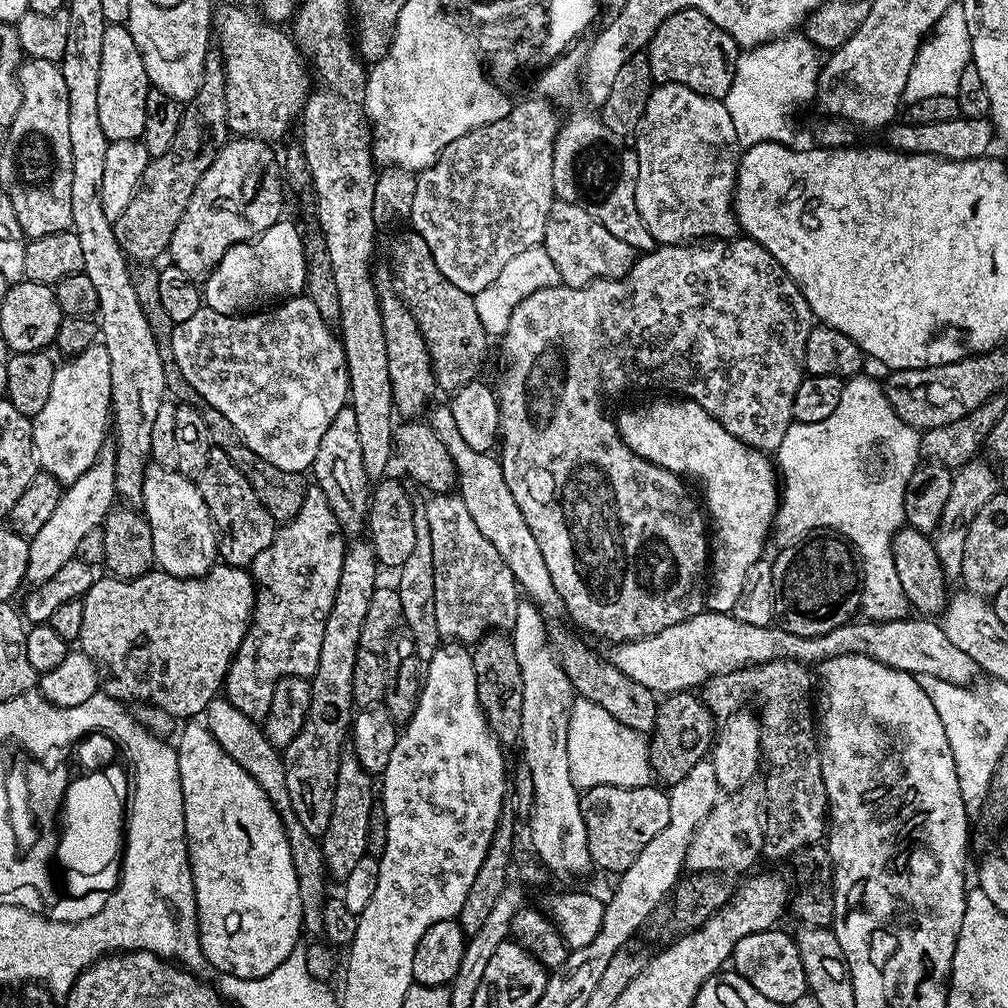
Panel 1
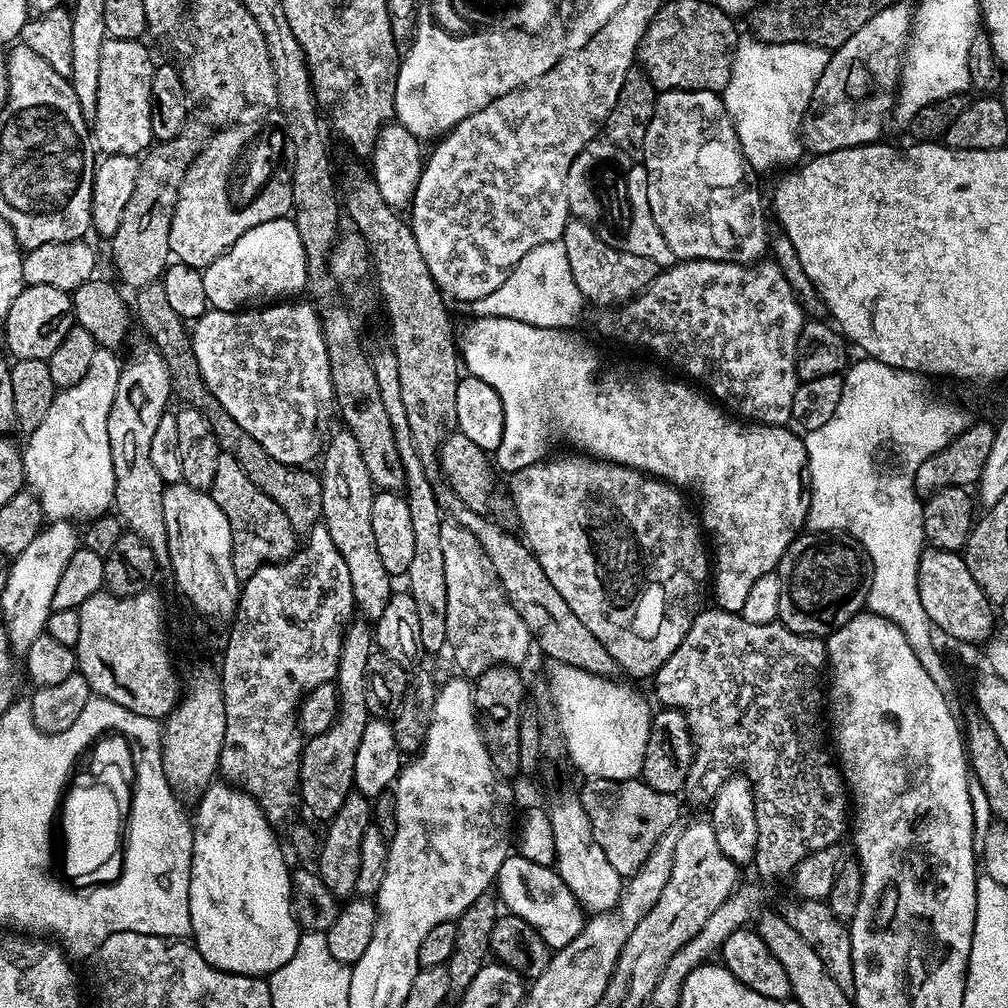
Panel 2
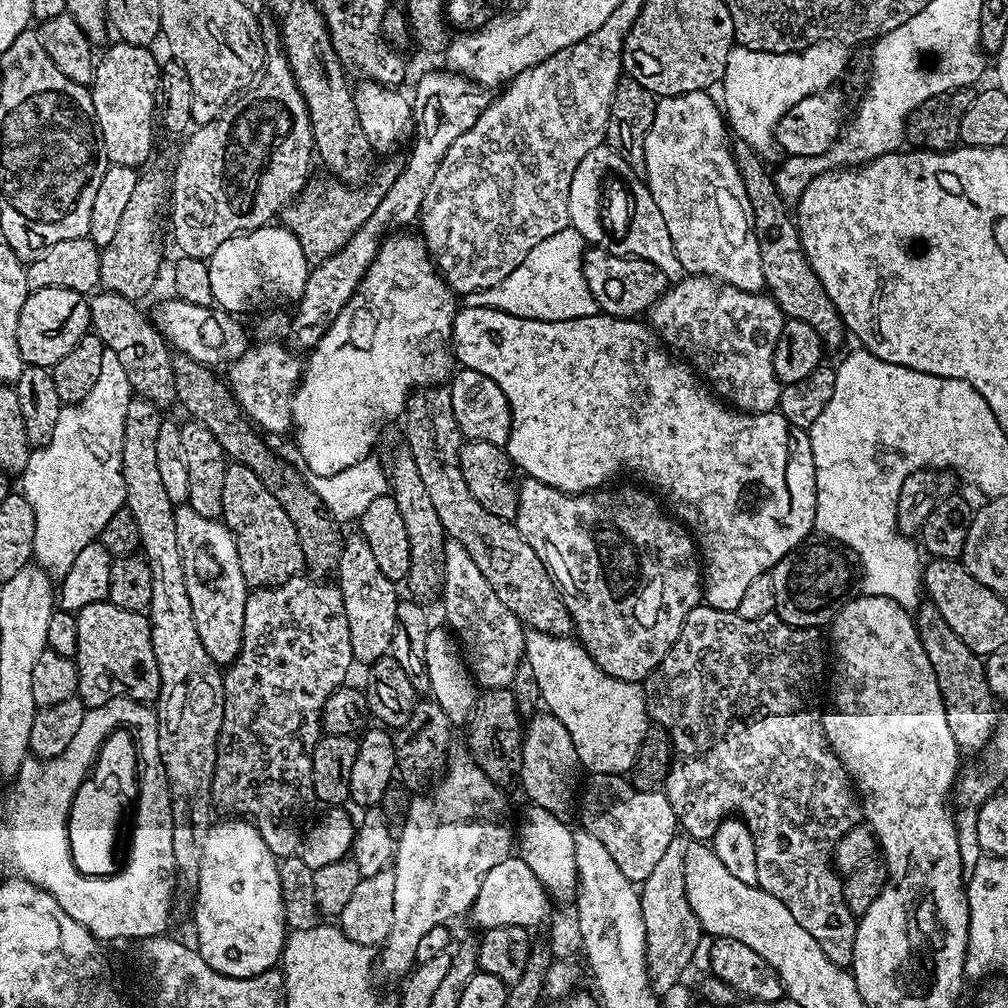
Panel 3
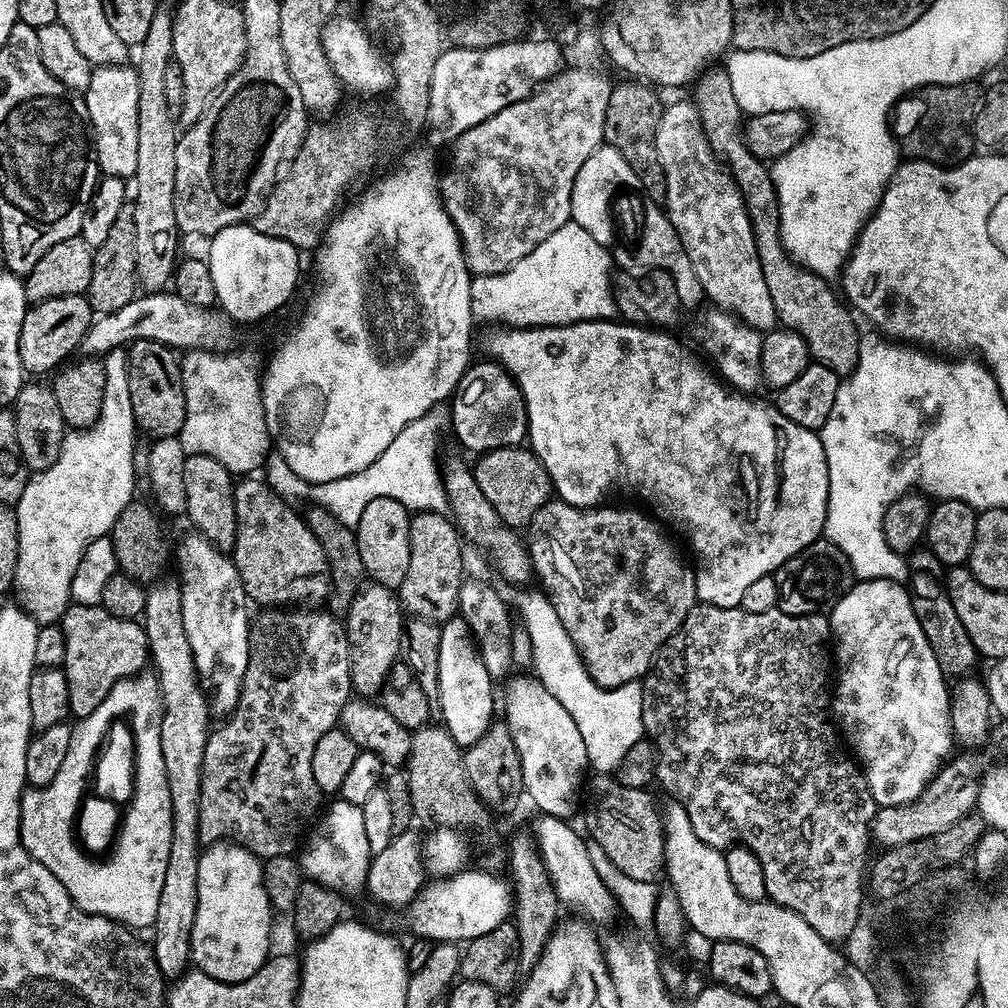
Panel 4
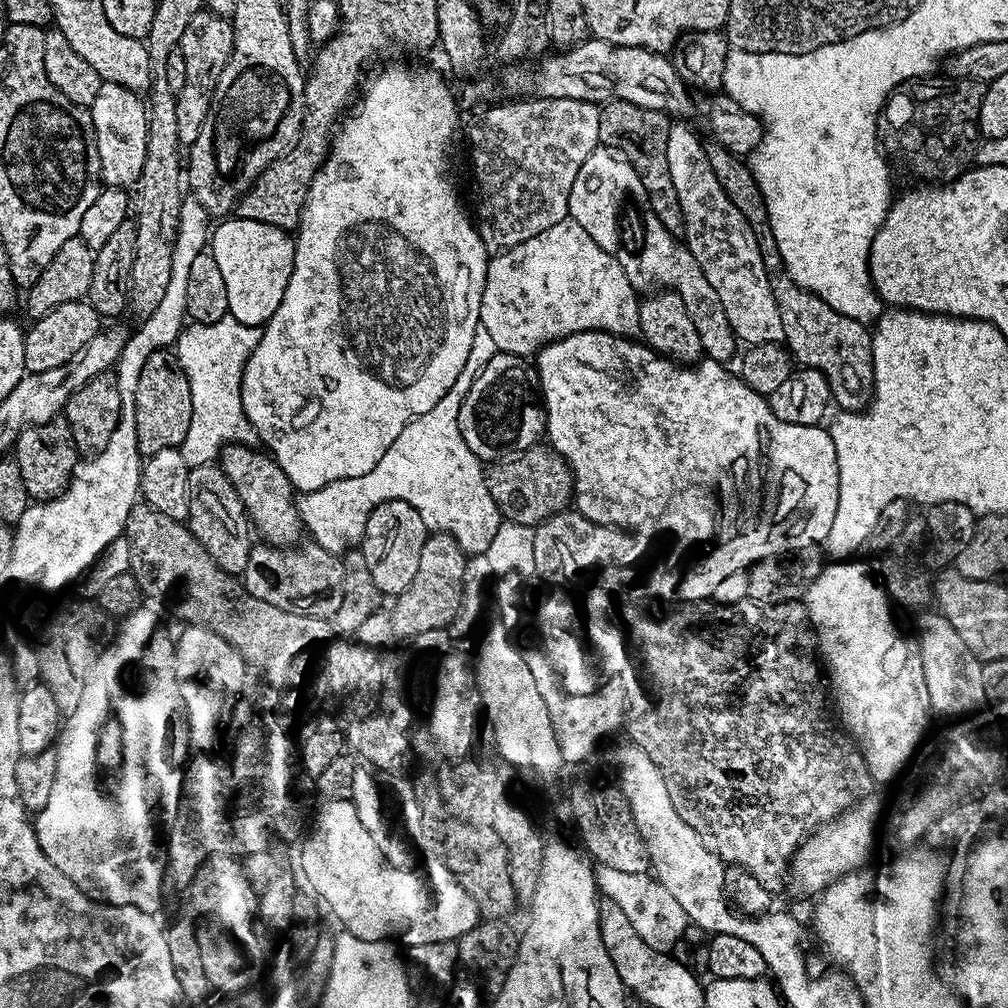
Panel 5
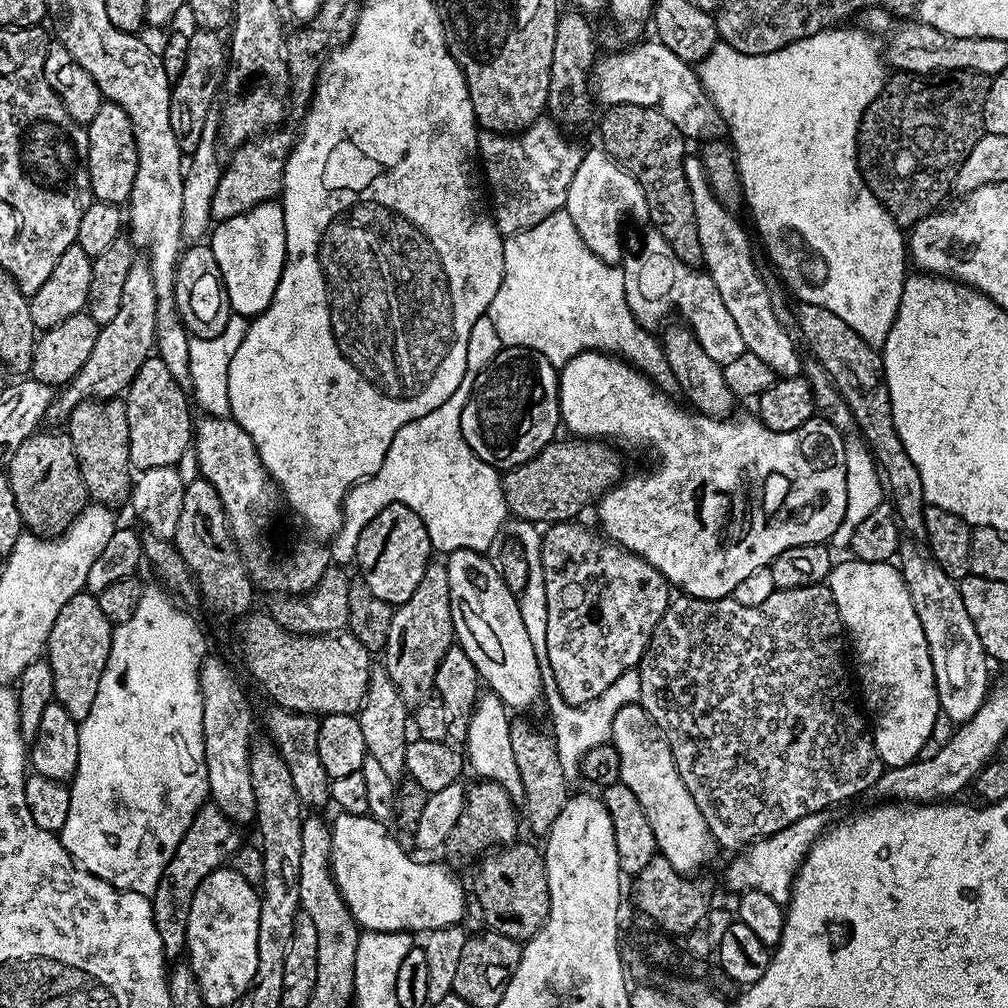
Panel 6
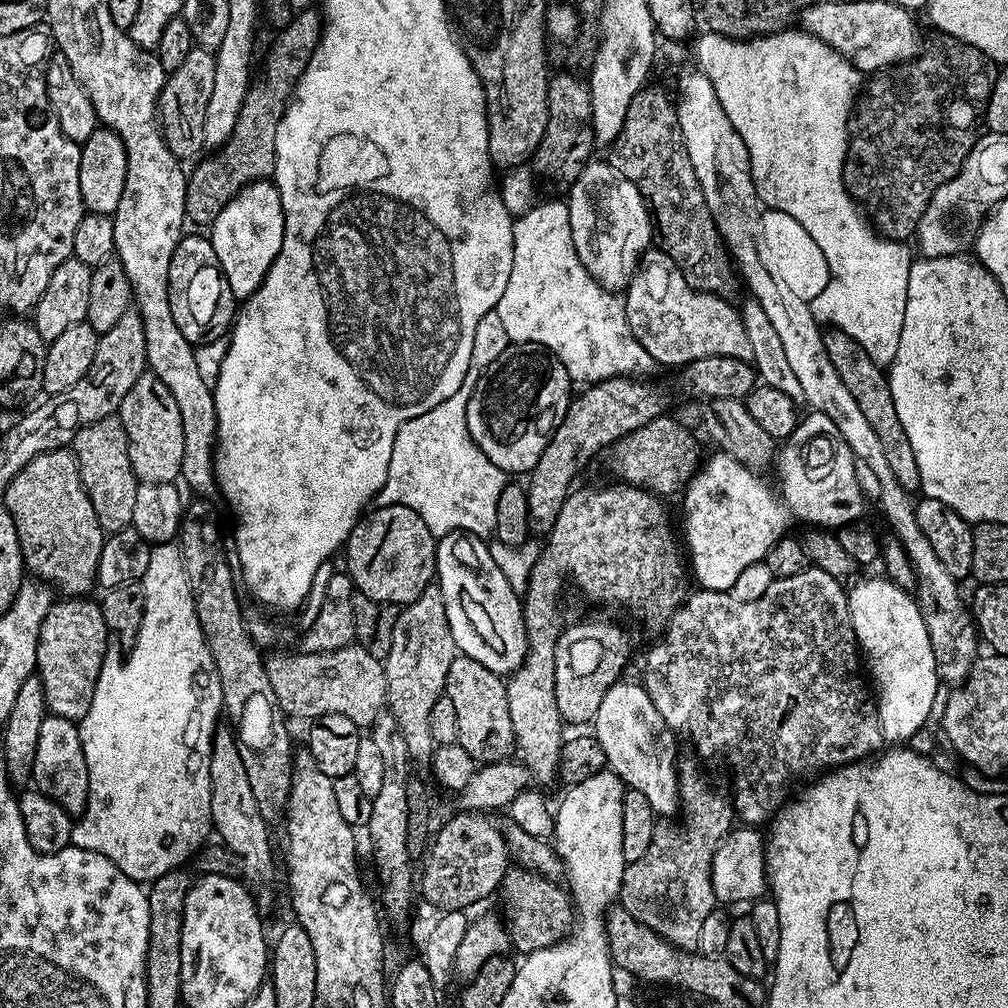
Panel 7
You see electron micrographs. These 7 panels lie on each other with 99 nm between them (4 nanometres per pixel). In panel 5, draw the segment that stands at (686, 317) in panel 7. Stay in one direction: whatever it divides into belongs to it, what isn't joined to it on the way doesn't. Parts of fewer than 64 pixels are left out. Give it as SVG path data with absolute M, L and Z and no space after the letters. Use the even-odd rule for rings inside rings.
M651 210L644 216L644 245L637 256L621 251L618 259L626 270L626 278L630 278L637 293L644 294L663 286L677 292L686 302L686 310L694 321L694 330L698 330L698 338L702 338L704 356L710 360L728 362L732 355L737 355L738 341L732 332L730 322L726 322L726 310L722 310L722 302L718 302L718 294L714 294L714 286L706 282L706 274L702 274L702 266L694 262L694 254L690 254L688 245L681 242ZM677 240L677 241L676 241ZM648 288L648 289L647 289ZM736 352L736 353L735 353Z

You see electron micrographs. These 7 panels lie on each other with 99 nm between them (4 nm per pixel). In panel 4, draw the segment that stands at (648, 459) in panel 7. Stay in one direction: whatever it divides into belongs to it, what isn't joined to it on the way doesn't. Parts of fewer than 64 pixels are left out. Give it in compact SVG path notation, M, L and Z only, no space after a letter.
M524 446L496 448L485 452L475 462L474 471L478 487L485 494L498 518L511 529L523 529L534 518L534 514L553 495L552 480L548 471L540 464L540 459Z

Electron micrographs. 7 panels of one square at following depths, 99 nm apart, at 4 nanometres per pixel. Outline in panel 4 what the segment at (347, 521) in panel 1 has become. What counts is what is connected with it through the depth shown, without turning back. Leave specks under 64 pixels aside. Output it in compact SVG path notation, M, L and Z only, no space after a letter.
M368 582L353 598L346 613L348 653L352 656L352 687L361 697L375 697L383 689L390 670L401 659L400 637L404 635L405 619L400 597L393 589Z

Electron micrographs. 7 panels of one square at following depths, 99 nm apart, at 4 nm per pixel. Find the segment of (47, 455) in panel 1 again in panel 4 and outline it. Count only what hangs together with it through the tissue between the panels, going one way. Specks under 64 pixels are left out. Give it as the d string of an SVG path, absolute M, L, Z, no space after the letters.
M109 354L103 357L106 386L102 410L95 424L83 434L65 435L58 458L48 468L41 468L29 479L22 498L16 503L18 522L18 558L16 559L15 591L20 591L18 603L24 611L36 619L37 625L54 624L63 617L71 601L70 582L74 582L74 570L82 562L82 554L94 538L109 535L122 510L133 503L132 491L136 488L136 436L138 429L134 410L130 406L130 382L128 361L123 355Z

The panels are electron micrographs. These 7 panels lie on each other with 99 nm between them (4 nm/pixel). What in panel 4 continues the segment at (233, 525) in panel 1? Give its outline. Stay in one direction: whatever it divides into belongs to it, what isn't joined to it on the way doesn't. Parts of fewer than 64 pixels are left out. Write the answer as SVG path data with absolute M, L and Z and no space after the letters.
M244 478L235 485L232 497L236 511L236 546L234 559L236 569L242 578L244 592L249 601L264 606L284 606L280 604L296 604L292 606L320 606L329 599L332 591L332 575L328 573L328 559L317 542L316 535L308 528L308 521L303 515L295 512L289 501L269 488L263 479Z

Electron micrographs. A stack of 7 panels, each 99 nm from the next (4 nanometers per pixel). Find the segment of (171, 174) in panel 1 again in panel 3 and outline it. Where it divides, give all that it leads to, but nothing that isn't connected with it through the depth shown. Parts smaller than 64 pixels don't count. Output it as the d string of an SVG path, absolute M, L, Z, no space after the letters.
M149 167L149 172L139 173L134 191L130 193L126 210L122 213L122 218L118 221L118 230L114 233L114 238L105 248L100 249L100 282L101 289L117 292L120 296L125 296L127 300L139 301L139 296L144 296L152 288L152 283L156 280L156 275L160 272L160 211L165 211L170 200L170 176L167 171L160 168Z

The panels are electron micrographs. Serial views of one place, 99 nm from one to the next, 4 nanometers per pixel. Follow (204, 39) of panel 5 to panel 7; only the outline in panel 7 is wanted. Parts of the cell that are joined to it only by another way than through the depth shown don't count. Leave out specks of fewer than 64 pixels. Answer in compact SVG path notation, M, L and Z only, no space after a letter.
M194 46L190 54L186 54L182 66L167 73L164 88L160 92L158 119L164 133L164 145L181 162L187 162L191 156L199 157L205 151L206 106L209 105L210 93L214 90L215 65L216 57L209 49Z

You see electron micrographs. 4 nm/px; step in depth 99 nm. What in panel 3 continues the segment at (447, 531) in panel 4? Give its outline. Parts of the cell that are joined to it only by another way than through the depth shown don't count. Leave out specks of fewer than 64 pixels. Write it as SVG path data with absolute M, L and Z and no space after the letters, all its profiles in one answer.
M404 442L389 454L386 472L390 480L390 494L398 502L402 510L402 523L406 525L406 538L410 538L410 570L406 577L406 585L417 601L425 602L432 595L441 591L444 582L444 541L446 535L438 513L426 490L425 483L419 478L414 456Z

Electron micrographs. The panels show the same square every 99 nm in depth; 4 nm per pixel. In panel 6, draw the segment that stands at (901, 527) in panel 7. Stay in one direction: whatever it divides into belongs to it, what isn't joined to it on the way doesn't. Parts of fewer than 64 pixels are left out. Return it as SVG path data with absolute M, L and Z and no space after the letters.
M904 540L900 543L897 552L898 567L901 573L901 581L910 590L910 598L914 604L915 614L922 622L923 634L930 650L931 665L934 668L935 692L939 698L941 713L947 715L954 724L968 723L975 716L977 711L987 699L990 687L988 688L988 664L989 657L984 651L978 632L974 629L974 624L970 621L970 614L963 605L960 587L957 581L950 579L940 566L936 564L929 555L920 554L919 548L913 541Z

